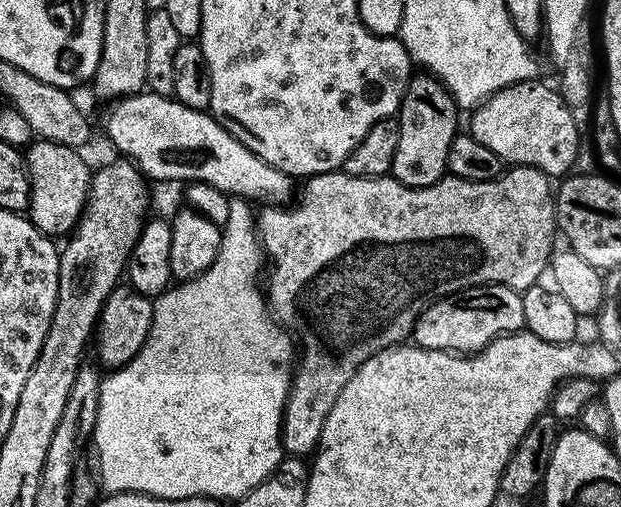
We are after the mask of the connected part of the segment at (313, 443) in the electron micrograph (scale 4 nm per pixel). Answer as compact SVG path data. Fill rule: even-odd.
M512 165L493 180L484 182L444 176L432 186L406 186L390 176L353 176L344 174L342 169L331 170L328 174L312 174L304 182L307 183L304 184L303 191L300 194L298 191L297 197L290 204L267 204L257 214L257 233L263 253L269 259L269 269L265 274L267 305L275 321L284 331L290 332L297 343L297 365L293 370L291 391L287 394L287 403L283 409L283 448L291 456L307 456L318 447L321 428L325 428L329 408L333 408L337 396L341 396L341 388L349 384L353 372L357 372L357 368L361 368L365 360L382 350L406 343L412 337L416 320L427 306L449 294L458 294L460 290L468 290L471 286L485 286L489 282L496 282L520 292L529 289L542 279L539 278L542 274L544 277L551 261L553 247L556 245L555 238L557 239L553 182L536 166Z

